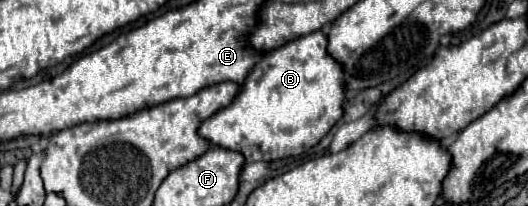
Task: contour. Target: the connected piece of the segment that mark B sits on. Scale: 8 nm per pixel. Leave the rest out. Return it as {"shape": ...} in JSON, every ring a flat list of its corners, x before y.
{"shape":[[323,30,299,36,267,52,241,86,231,106,205,120,199,134,211,140,213,146,241,152,247,164,303,154,343,116,347,94,343,64,327,54,327,36]]}

